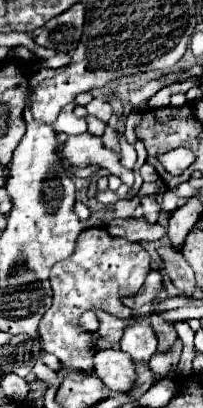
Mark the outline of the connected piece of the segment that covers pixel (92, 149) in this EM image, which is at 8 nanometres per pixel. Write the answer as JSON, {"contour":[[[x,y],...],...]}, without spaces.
{"contour":[[[82,133],[82,135],[68,137],[62,147],[62,155],[70,165],[76,165],[76,167],[100,165],[100,167],[106,167],[112,175],[118,175],[128,185],[128,189],[132,189],[134,185],[134,173],[120,165],[118,153],[104,147],[100,135]]]}

